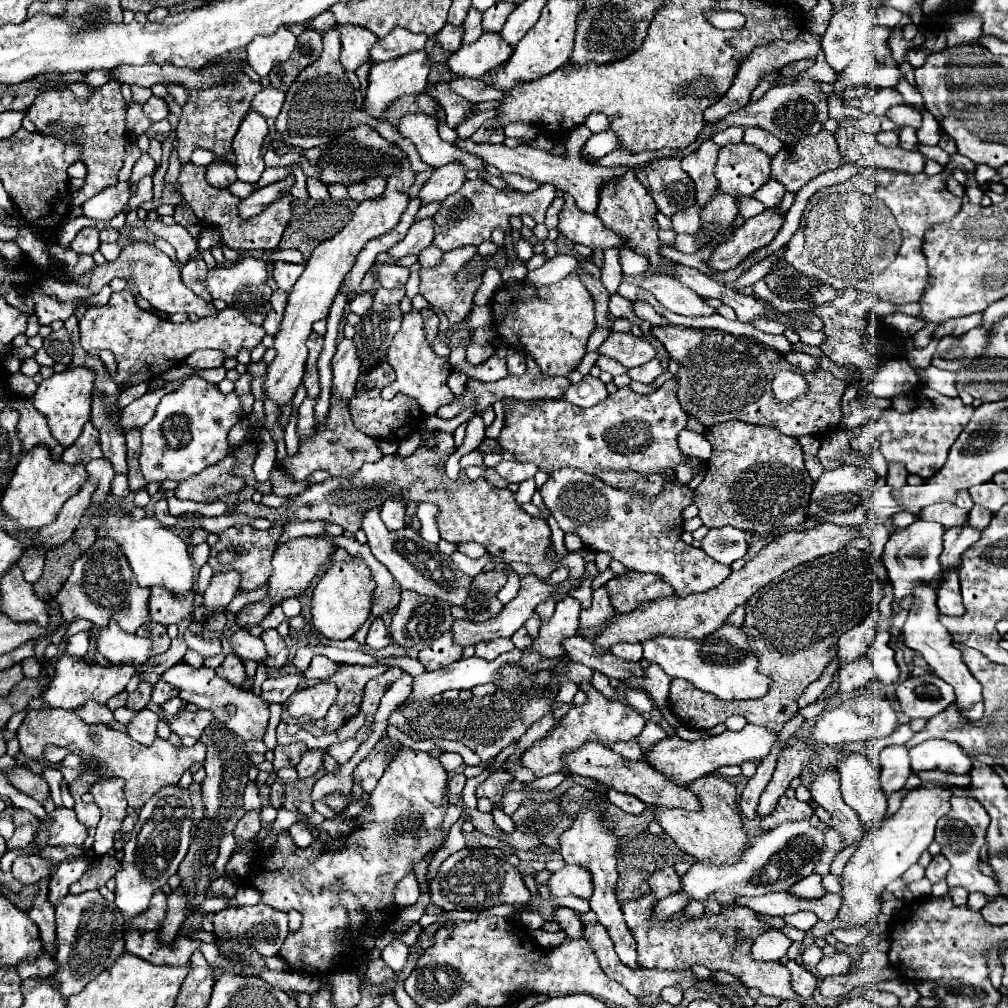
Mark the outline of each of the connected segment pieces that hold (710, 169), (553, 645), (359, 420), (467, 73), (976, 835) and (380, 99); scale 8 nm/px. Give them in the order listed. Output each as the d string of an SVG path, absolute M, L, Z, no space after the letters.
M704 140L698 150L690 156L682 158L682 170L690 174L690 178L696 184L696 202L700 206L704 206L710 196L714 194L714 190L718 188L718 180L714 176L714 164L716 164L716 156L718 156L716 144L710 140Z
M572 596L560 600L556 604L556 612L552 620L540 628L538 640L532 644L534 650L538 650L544 658L560 658L564 656L564 650L560 642L566 636L574 636L580 626L580 602Z
M384 360L382 364L378 364L378 368L370 368L370 372L360 374L360 378L356 380L356 392L349 403L354 426L358 426L360 432L376 440L390 440L390 442L402 440L410 436L410 422L412 422L412 432L418 428L418 416L420 416L420 424L424 422L422 408L418 408L418 402L410 400L406 394L396 394L392 400L384 400L380 396L382 388L394 380L396 380L394 368L390 368L390 364Z
M482 34L478 42L474 44L462 44L458 52L454 52L450 58L448 58L448 70L450 74L458 76L458 78L480 78L484 76L488 70L504 64L512 54L512 46L504 44L500 34Z
M952 796L952 810L938 820L936 826L936 842L942 848L942 854L946 856L946 860L952 864L950 872L948 872L948 888L956 888L962 886L968 892L982 892L986 894L986 898L994 898L1000 896L998 892L998 882L990 876L984 876L978 870L978 860L980 860L980 848L984 846L984 834L986 828L990 824L988 812L984 810L982 804L978 804L972 798L960 798L960 796Z
M424 50L406 54L406 56L396 58L396 60L386 60L386 62L372 64L370 74L368 74L368 90L366 90L366 98L364 98L364 108L362 110L368 116L376 118L378 122L384 122L382 118L386 114L386 108L390 108L390 104L394 104L402 96L418 96L418 94L424 92L428 72L430 72L430 60L428 60Z

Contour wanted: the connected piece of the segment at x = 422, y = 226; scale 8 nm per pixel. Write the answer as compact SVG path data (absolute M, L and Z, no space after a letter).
M428 216L428 218L416 220L410 226L406 238L402 242L398 242L394 248L390 248L388 252L394 258L402 258L402 256L410 256L410 254L420 254L426 246L432 244L432 236L434 236L434 218Z

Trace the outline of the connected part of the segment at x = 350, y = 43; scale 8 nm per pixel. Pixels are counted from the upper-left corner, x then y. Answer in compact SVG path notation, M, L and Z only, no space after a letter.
M336 26L342 34L342 64L346 70L358 70L370 60L370 48L376 44L376 36L358 26Z

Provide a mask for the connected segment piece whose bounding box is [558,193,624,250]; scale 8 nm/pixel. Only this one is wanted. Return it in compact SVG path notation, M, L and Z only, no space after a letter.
M565 193L563 199L564 208L560 212L558 230L566 238L570 238L576 244L584 244L590 248L602 248L602 250L624 244L624 240L618 234L604 228L604 224L594 214L580 212L572 196Z

